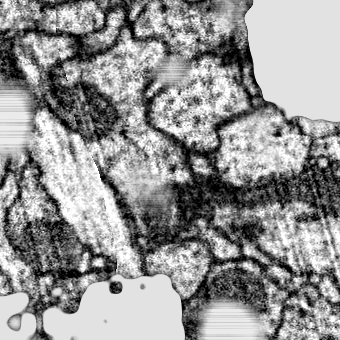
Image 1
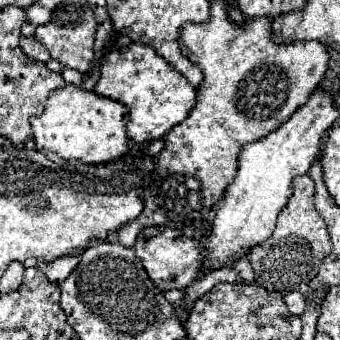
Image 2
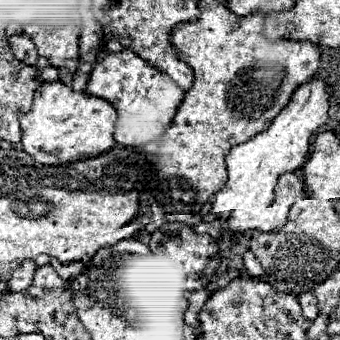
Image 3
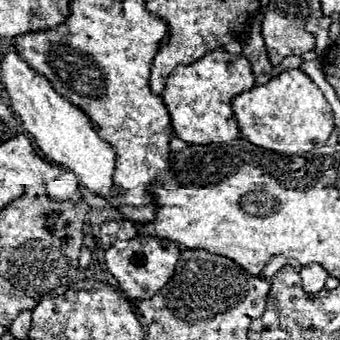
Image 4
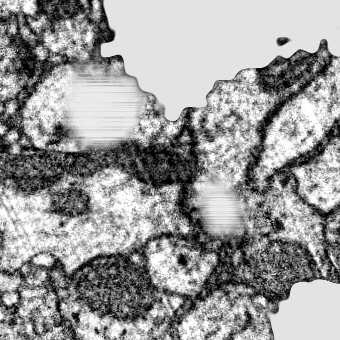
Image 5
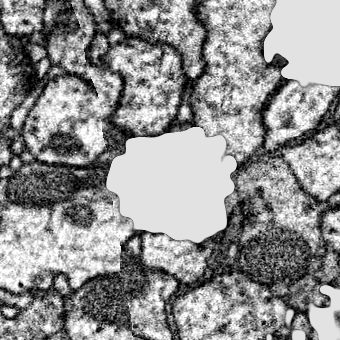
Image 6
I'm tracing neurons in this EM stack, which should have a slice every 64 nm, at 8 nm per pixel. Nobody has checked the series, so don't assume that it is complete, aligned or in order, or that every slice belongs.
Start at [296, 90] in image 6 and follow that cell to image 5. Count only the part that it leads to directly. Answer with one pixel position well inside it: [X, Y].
[297, 128]

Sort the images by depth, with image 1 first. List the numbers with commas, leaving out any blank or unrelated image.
1, 2, 3, 4, 5, 6

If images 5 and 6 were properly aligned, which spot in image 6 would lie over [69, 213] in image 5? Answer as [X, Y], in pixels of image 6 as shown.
[72, 228]

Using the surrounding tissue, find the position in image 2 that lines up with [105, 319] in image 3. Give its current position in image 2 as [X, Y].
[93, 322]

